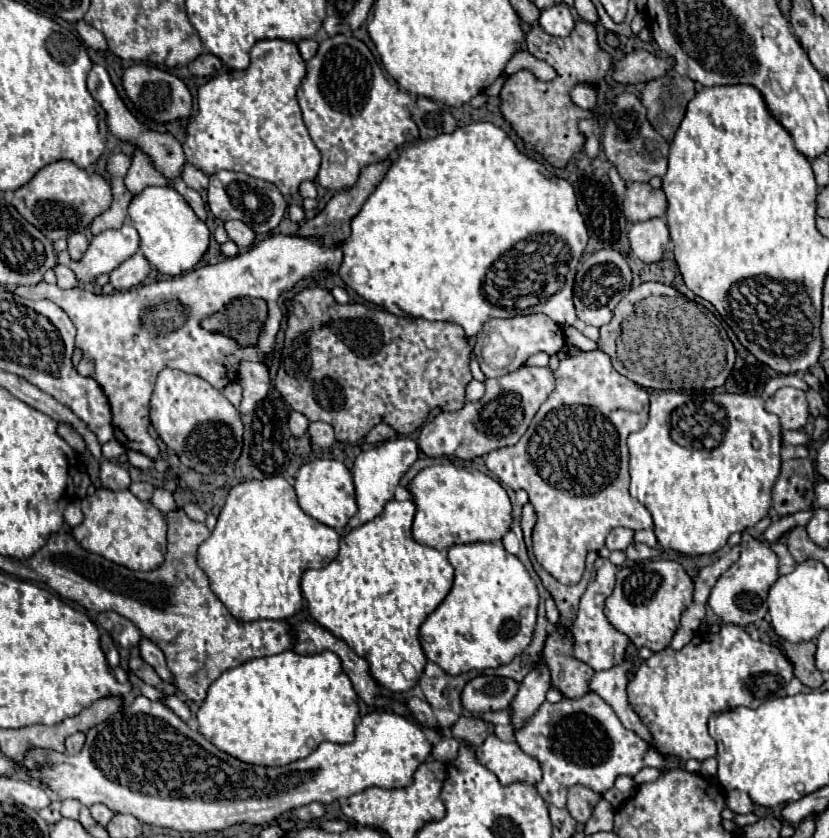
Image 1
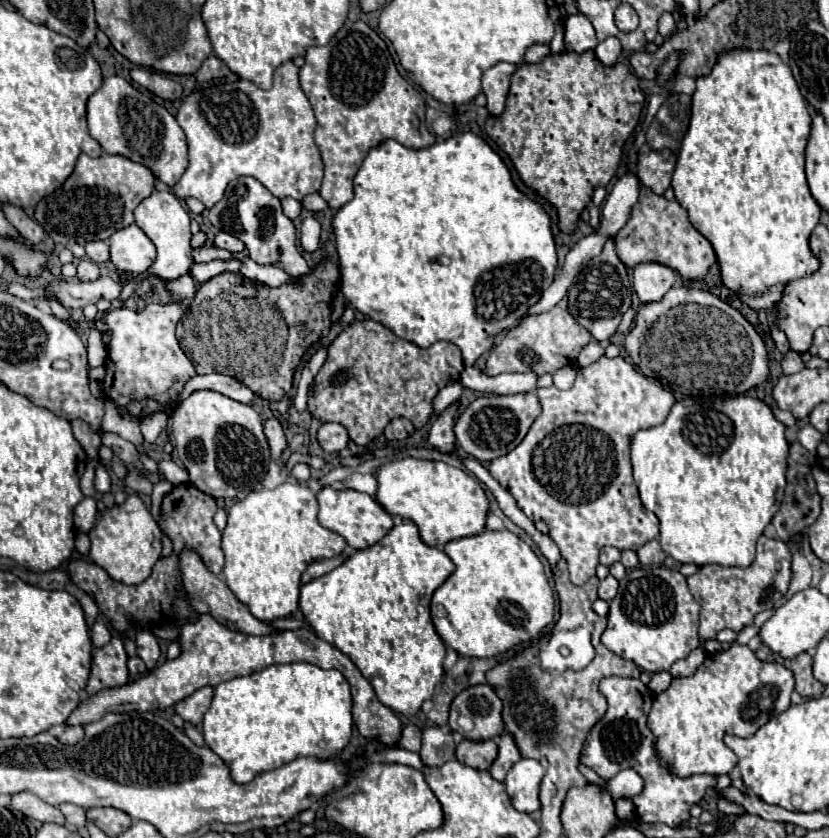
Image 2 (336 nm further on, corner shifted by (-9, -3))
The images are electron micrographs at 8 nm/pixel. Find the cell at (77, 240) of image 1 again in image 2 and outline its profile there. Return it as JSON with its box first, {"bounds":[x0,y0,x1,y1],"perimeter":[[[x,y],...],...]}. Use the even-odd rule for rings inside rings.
{"bounds":[77,258,99,282],"perimeter":[[[83,258],[77,262],[77,278],[81,282],[89,282],[89,280],[97,280],[99,278],[99,266],[89,260],[89,258]]]}

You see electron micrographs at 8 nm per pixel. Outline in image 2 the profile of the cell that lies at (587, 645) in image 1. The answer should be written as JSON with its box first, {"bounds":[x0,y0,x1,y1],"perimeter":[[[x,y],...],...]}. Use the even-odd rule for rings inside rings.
{"bounds":[599,574,619,602],"perimeter":[[[609,574],[609,576],[607,576],[605,580],[601,580],[601,584],[599,584],[599,598],[605,600],[605,602],[611,602],[611,600],[615,598],[615,594],[617,594],[617,588],[619,588],[617,580]]]}

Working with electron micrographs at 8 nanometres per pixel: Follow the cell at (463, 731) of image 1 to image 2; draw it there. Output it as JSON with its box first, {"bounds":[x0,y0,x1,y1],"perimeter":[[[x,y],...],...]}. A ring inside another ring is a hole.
{"bounds":[457,738,497,770],"perimeter":[[[493,738],[481,742],[461,740],[461,744],[457,746],[457,760],[477,770],[489,770],[495,756],[497,756],[497,742]]]}

